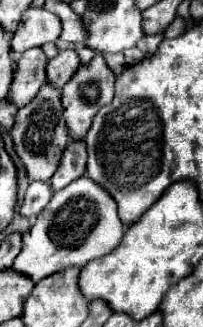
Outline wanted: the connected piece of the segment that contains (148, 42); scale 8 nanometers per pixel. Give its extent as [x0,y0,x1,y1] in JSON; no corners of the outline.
[136,33,164,57]

